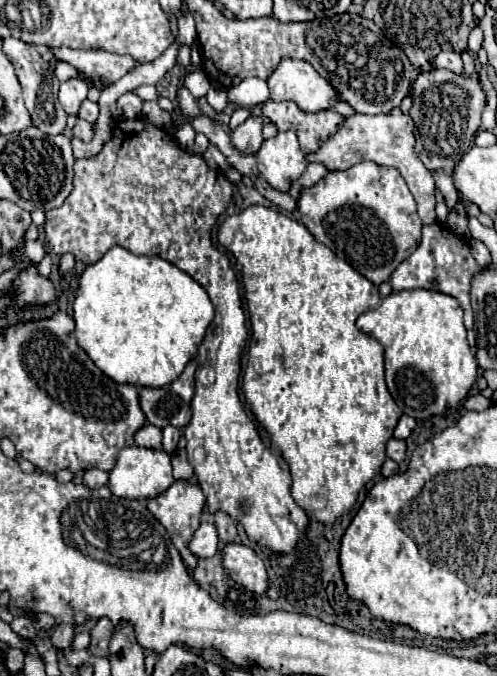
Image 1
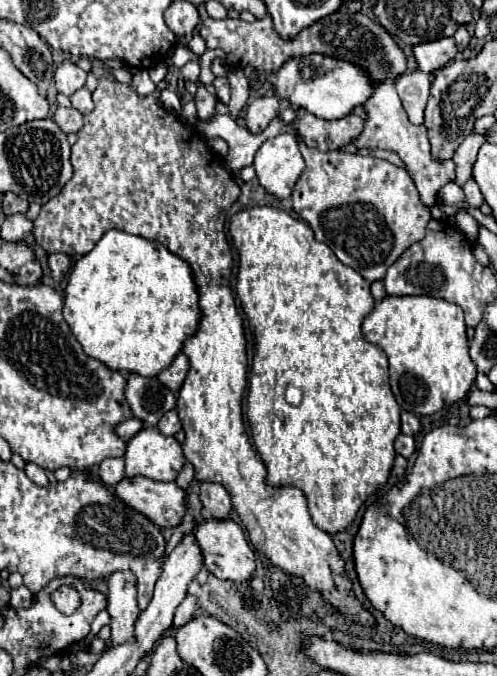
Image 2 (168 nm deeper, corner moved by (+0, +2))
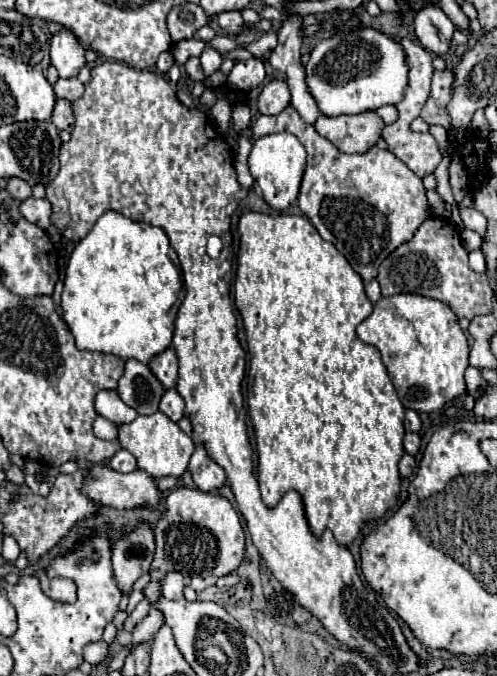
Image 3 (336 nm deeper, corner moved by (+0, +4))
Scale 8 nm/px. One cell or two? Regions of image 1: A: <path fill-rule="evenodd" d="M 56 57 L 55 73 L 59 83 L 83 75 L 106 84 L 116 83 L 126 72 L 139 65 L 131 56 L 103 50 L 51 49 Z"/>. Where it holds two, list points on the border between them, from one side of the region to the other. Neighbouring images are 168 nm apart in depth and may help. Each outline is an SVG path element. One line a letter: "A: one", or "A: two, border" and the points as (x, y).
A: two, border (57, 61), (68, 61), (81, 74)

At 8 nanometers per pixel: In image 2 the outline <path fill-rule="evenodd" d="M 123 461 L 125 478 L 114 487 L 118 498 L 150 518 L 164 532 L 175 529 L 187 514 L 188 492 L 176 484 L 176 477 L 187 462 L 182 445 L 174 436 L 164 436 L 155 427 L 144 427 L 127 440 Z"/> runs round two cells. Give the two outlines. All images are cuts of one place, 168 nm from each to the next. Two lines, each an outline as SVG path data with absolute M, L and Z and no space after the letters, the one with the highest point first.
M144 427L127 440L125 477L146 477L157 482L176 481L187 462L182 445L174 436L164 436L155 427Z
M146 477L124 478L114 487L115 494L128 506L150 518L156 526L167 532L175 529L186 513L187 490L172 482L157 482Z

